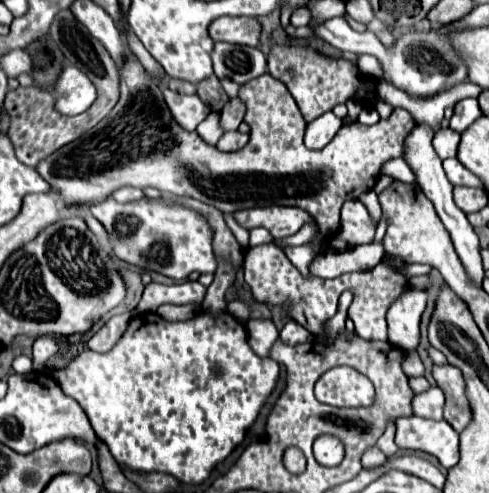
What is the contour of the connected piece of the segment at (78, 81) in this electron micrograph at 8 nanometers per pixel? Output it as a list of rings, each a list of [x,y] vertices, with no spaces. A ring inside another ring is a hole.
[[[65,66],[61,72],[61,80],[57,80],[57,88],[51,92],[55,96],[55,108],[61,114],[77,116],[91,108],[97,100],[95,84],[77,68]]]

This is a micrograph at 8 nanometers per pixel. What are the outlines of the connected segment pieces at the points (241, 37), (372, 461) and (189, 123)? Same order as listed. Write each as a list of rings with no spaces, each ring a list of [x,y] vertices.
[[[221,16],[213,20],[209,26],[209,34],[213,40],[231,42],[231,44],[245,44],[259,48],[261,40],[261,26],[257,18],[245,18],[245,16]]]
[[[369,448],[369,452],[365,452],[365,470],[373,470],[373,468],[379,468],[387,462],[387,456],[379,450],[379,448]]]
[[[163,90],[163,96],[173,114],[173,120],[185,130],[195,130],[211,112],[209,106],[205,106],[197,94],[187,96],[177,94],[173,90]]]

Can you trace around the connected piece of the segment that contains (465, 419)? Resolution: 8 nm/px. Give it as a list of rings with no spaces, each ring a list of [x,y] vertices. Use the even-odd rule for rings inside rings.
[[[451,364],[435,366],[433,378],[445,394],[445,416],[443,418],[457,432],[463,432],[471,424],[473,412],[471,412],[471,404],[465,394],[465,380],[463,380],[459,368],[455,368]]]

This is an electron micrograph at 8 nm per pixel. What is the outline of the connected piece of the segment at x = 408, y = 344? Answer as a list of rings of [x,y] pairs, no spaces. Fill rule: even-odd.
[[[409,290],[409,296],[403,296],[389,308],[389,342],[399,344],[399,348],[415,350],[419,346],[419,322],[427,308],[425,290]]]

